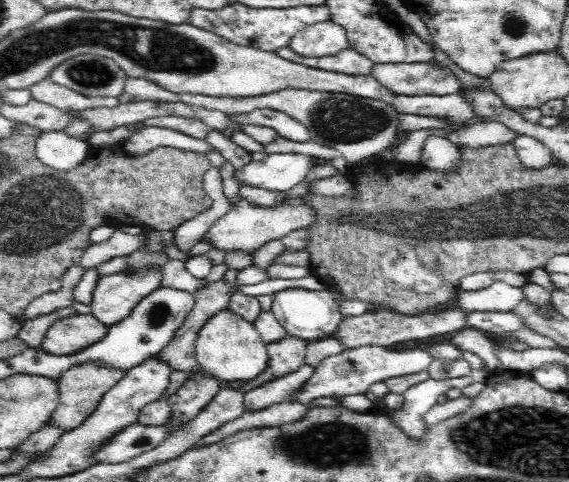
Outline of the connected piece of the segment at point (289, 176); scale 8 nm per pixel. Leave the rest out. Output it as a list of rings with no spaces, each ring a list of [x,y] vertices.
[[[303,153],[269,154],[261,161],[251,160],[243,168],[235,170],[235,179],[237,179],[237,183],[240,186],[243,186],[243,183],[245,183],[246,186],[277,191],[280,195],[284,195],[287,191],[292,190],[307,178],[309,170],[317,166],[315,160],[317,160],[317,157]]]

